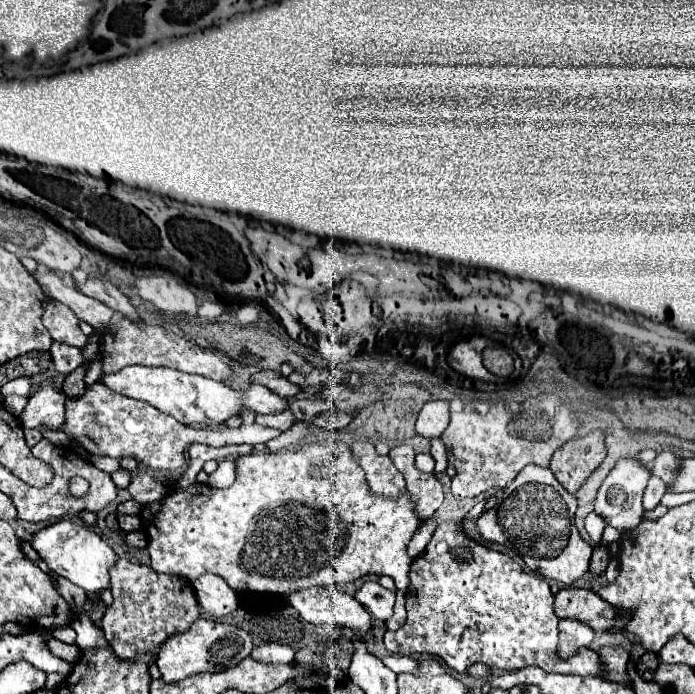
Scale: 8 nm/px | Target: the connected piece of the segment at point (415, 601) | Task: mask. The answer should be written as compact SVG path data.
M441 524L435 530L435 534L429 540L425 552L413 560L409 576L411 576L411 582L409 582L409 588L407 588L407 620L405 620L405 624L399 630L387 630L385 638L383 638L385 648L389 652L401 654L401 656L437 656L437 658L443 658L449 668L453 668L453 670L457 670L461 674L467 670L467 666L471 666L475 662L481 662L481 664L487 664L489 668L501 668L501 670L507 670L507 672L519 670L519 668L525 668L525 666L537 666L537 668L543 668L545 672L557 672L557 674L579 674L579 676L595 676L595 678L603 678L605 676L601 656L599 656L599 652L595 652L591 648L581 648L569 660L559 660L557 658L555 650L557 650L557 622L559 622L559 618L553 612L553 594L551 594L551 588L549 588L547 580L543 580L541 576L527 574L509 556L505 556L501 552L493 552L493 550L489 550L489 548L473 542L467 534L457 532L455 524Z

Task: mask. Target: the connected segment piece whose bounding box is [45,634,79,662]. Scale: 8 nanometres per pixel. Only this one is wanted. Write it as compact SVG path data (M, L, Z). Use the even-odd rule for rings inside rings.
M49 634L49 638L45 640L45 644L47 644L47 648L49 648L49 652L51 652L51 654L55 654L55 656L59 656L59 658L67 660L67 662L73 662L73 660L75 660L75 656L77 656L77 652L79 652L79 648L77 648L77 646L63 644L63 642L59 642L57 638L53 638L53 634Z

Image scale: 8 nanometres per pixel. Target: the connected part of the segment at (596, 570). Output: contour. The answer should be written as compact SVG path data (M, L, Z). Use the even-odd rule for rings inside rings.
M605 544L595 546L593 556L591 556L591 566L589 566L589 572L591 572L593 576L601 576L601 574L605 572L607 564L609 564L609 550L607 550L607 546L605 546Z

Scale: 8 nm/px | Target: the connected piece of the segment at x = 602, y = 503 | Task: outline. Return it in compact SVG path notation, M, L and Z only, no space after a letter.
M621 458L615 468L609 472L609 476L603 480L597 498L595 498L595 512L599 516L603 516L607 520L609 526L617 528L619 532L629 532L631 528L635 528L635 524L639 524L643 520L643 508L641 508L641 498L643 498L643 490L647 486L649 480L649 470L645 466L641 466L637 460L633 458Z

